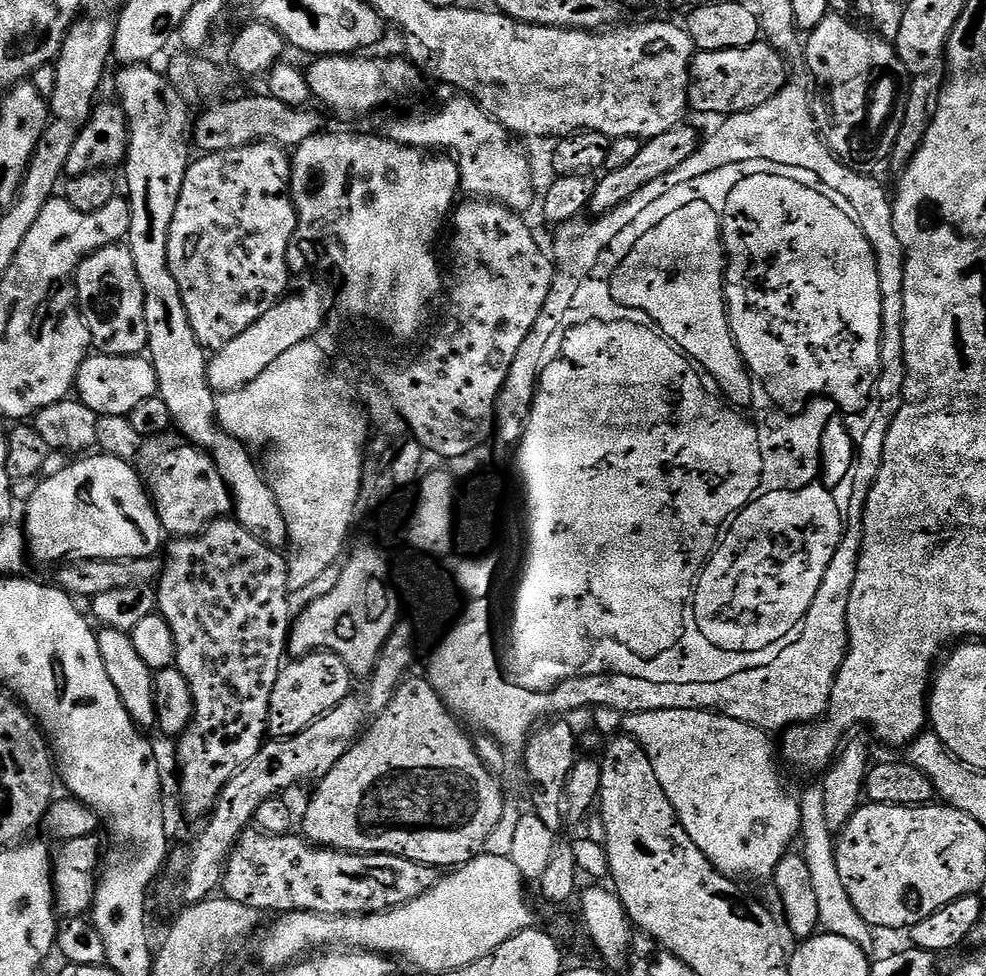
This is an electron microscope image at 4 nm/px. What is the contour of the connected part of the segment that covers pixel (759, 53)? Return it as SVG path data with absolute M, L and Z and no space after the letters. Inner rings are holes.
M757 42L738 50L697 51L692 57L688 103L693 109L713 112L719 118L754 110L762 106L762 102L770 102L770 98L774 98L774 94L789 83L790 76L784 60L785 57L767 42Z

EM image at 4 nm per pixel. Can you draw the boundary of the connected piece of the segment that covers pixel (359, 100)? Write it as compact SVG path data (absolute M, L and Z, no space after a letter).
M349 54L346 56L318 56L306 68L311 95L320 99L332 112L341 112L344 116L368 116L387 104L396 104L407 96L412 96L420 88L422 73L411 60L375 60L372 54Z

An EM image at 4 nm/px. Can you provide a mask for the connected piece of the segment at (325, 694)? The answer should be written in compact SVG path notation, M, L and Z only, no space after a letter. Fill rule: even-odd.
M317 650L299 658L301 660L289 659L280 669L278 682L274 682L274 694L270 694L268 711L269 737L293 736L306 730L306 726L334 710L334 706L341 704L353 691L353 674L338 654Z

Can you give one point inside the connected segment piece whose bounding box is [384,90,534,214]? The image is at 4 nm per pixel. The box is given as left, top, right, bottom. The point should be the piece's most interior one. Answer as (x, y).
(491, 166)

